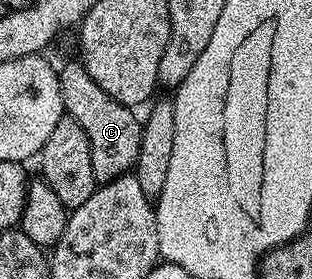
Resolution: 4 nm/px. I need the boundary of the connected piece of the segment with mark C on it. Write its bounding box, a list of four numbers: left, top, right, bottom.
[58,62,141,184]

